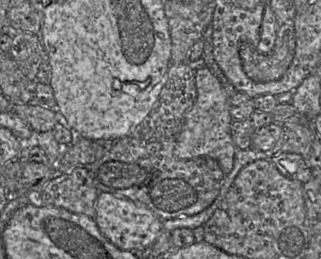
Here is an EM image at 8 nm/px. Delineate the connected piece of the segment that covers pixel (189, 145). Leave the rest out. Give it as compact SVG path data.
M207 67L195 71L197 96L194 104L186 112L176 139L174 155L178 159L193 159L208 156L215 159L223 173L227 175L234 166L237 147L231 135L233 121L229 112L229 95L220 80Z

